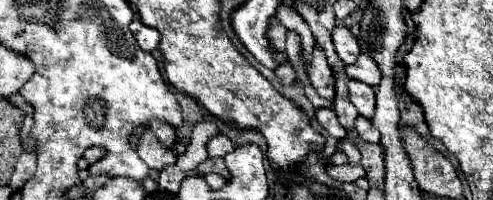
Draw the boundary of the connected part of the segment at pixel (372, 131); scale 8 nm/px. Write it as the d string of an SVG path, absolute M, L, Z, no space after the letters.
M358 116L358 118L356 118L354 128L356 128L356 132L358 132L358 136L360 136L362 140L372 142L372 144L378 144L378 142L380 142L380 132L378 132L378 130L372 126L372 122L366 120L364 116Z

